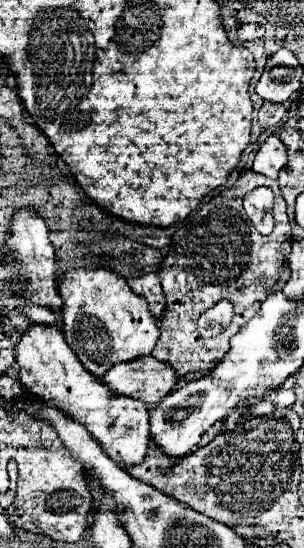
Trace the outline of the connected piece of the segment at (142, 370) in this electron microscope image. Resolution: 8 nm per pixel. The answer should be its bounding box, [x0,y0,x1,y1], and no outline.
[100,355,178,405]

